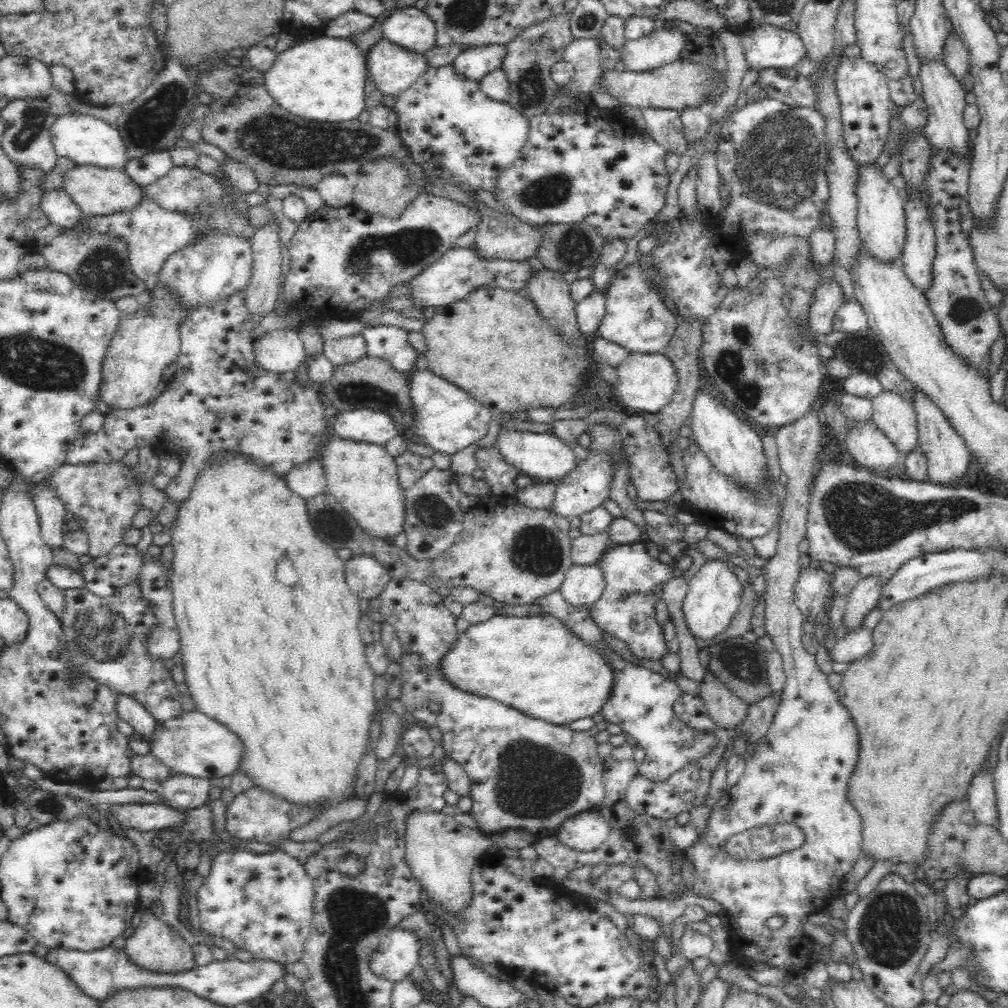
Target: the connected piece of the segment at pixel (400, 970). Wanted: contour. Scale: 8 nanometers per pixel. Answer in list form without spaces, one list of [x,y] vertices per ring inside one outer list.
[[[400,927],[389,929],[369,956],[370,973],[390,983],[409,978],[416,968],[419,953],[416,935],[418,933]]]

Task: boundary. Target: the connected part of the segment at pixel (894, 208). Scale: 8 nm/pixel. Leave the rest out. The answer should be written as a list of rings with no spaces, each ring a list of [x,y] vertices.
[[[876,160],[861,164],[856,162],[857,179],[854,194],[857,200],[855,223],[862,246],[874,257],[882,260],[900,260],[901,250],[905,241],[905,214],[903,197],[900,190],[884,175],[882,167]]]

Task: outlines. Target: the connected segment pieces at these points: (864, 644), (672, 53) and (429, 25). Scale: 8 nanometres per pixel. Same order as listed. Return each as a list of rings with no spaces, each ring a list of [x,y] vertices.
[[[860,627],[837,640],[832,649],[828,650],[829,658],[833,662],[849,664],[864,656],[872,646],[874,646],[872,630]]]
[[[656,28],[648,36],[642,36],[638,40],[626,40],[624,49],[621,50],[620,57],[624,63],[625,69],[636,72],[646,72],[660,68],[666,64],[671,64],[679,60],[682,48],[688,45],[689,35],[684,34],[681,29],[666,31],[666,29]]]
[[[413,6],[396,9],[382,23],[383,39],[406,51],[424,54],[435,48],[436,26],[423,10]]]

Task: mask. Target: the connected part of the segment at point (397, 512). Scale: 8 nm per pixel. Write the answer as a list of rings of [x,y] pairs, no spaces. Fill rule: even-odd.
[[[332,435],[320,446],[320,462],[327,480],[326,492],[330,494],[371,536],[391,541],[396,534],[404,532],[402,524],[406,520],[404,513],[404,491],[399,487],[397,466],[394,457],[386,451],[385,445],[348,439]]]

